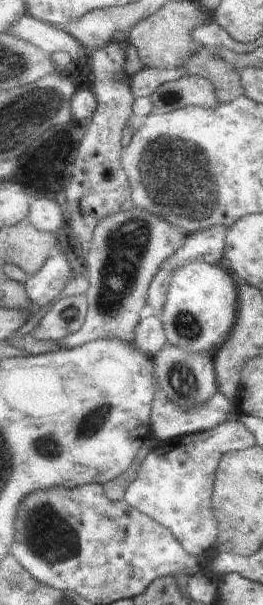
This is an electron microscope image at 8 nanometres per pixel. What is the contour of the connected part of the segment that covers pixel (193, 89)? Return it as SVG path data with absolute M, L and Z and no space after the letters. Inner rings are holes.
M186 75L183 79L159 87L152 96L157 110L164 113L195 106L205 109L221 107L217 87L208 78L199 75Z

